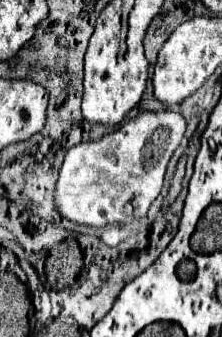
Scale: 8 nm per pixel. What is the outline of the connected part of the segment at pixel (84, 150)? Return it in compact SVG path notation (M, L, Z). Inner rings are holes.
M142 113L98 141L70 147L56 181L56 211L74 223L96 229L108 223L132 223L144 217L162 189L166 165L184 131L186 121L180 113Z

